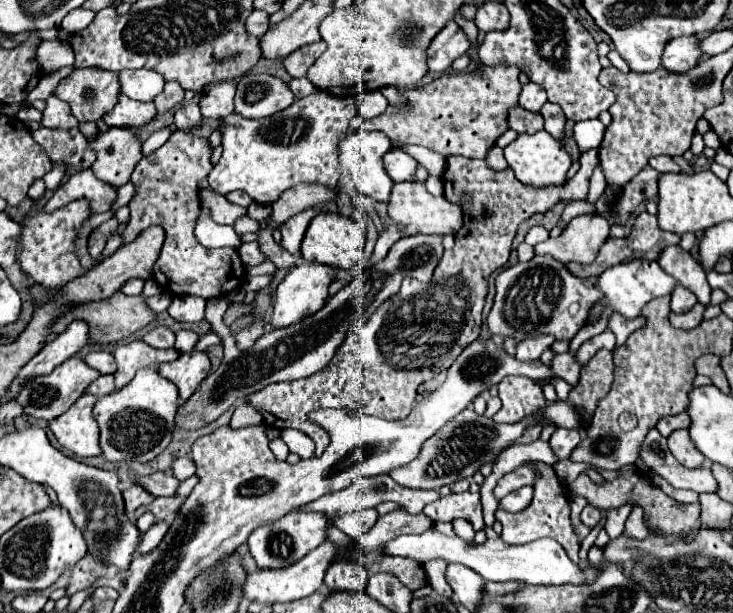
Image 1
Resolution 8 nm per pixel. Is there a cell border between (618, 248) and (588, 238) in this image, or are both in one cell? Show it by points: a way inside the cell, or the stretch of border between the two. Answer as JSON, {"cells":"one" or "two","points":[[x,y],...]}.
{"cells":"two","points":[[566,264],[572,262],[589,264],[590,262],[594,262],[594,258],[598,256],[599,249],[608,241],[608,238]]}

